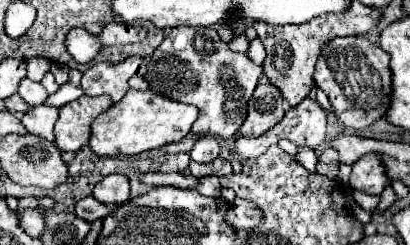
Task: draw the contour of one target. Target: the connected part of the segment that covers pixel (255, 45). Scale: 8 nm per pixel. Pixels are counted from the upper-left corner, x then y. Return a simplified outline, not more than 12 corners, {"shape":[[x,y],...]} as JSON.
{"shape":[[259,38],[249,44],[247,54],[259,66],[265,60],[265,48]]}

